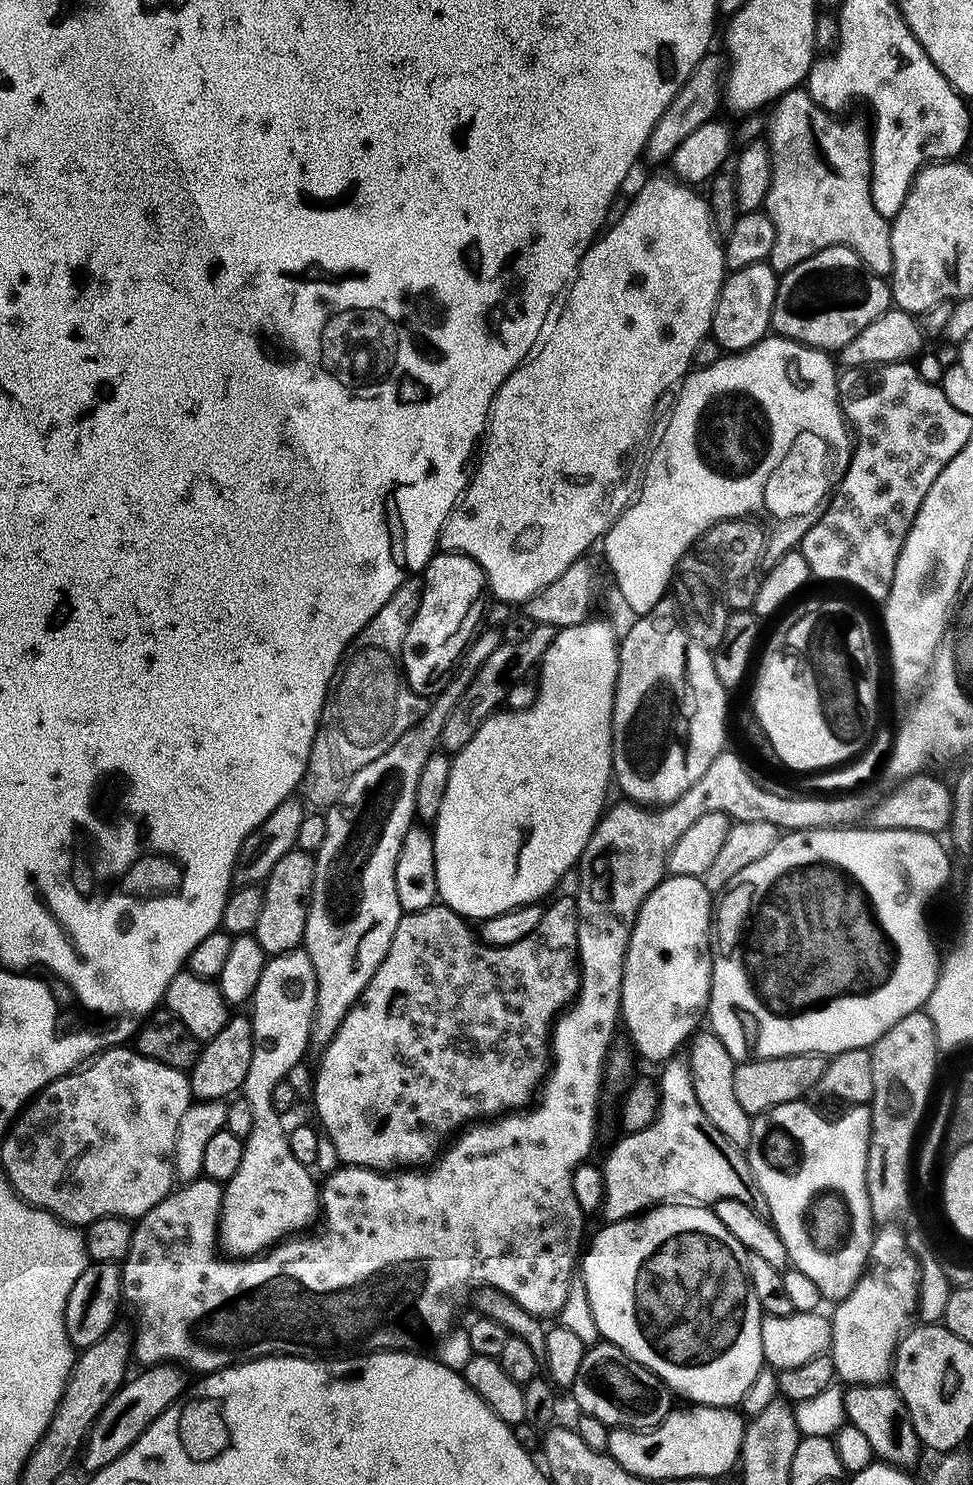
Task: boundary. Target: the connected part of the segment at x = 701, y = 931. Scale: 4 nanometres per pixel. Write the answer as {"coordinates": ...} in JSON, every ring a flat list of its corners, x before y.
{"coordinates":[[669,875,662,881,655,890,646,898,646,902,640,907,638,918,634,922,634,930,630,934,630,946,626,954,624,963,624,977,622,978,622,998,620,999,620,1014,622,1017,622,1028,628,1031,627,1039,631,1047,637,1053,639,1051,648,1060,667,1061,675,1057,676,1052,682,1045,697,1031,696,1023,702,1020,708,1006,708,995,712,989,712,954,713,949,710,947,710,929,714,924,714,896,706,890,703,879,699,876,673,876]]}

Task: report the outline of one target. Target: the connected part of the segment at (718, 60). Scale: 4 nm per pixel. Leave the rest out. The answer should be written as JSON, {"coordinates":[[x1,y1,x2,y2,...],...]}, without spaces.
{"coordinates":[[709,54,701,58,698,66,688,75,686,82,681,86,674,102,670,102,670,106,666,106,662,118,658,118,654,130,650,130,650,138,644,147,643,159,645,161,660,164,664,160,665,163,672,157,677,146,686,142,686,138,690,138,690,134,694,134,694,130,698,126,702,126,707,120,713,119,717,115,716,107,721,107,722,104,722,77,725,72,726,60,723,55]]}

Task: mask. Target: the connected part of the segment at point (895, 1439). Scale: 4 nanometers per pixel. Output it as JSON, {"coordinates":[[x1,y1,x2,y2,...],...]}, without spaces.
{"coordinates":[[891,1383,851,1385,844,1394,844,1414,847,1423,862,1430,862,1434,870,1441,873,1457,883,1463,909,1466,922,1453,922,1445,906,1410,906,1402]]}

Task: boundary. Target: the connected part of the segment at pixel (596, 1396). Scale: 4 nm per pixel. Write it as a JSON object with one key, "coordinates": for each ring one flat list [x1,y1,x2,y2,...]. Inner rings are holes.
{"coordinates":[[607,1342,591,1345,585,1351,582,1366,578,1366,578,1378,574,1378,570,1395,576,1399,583,1415,593,1416,609,1430,656,1428,671,1414,674,1407,674,1393,667,1384,661,1382,649,1368,630,1358,630,1354]]}

